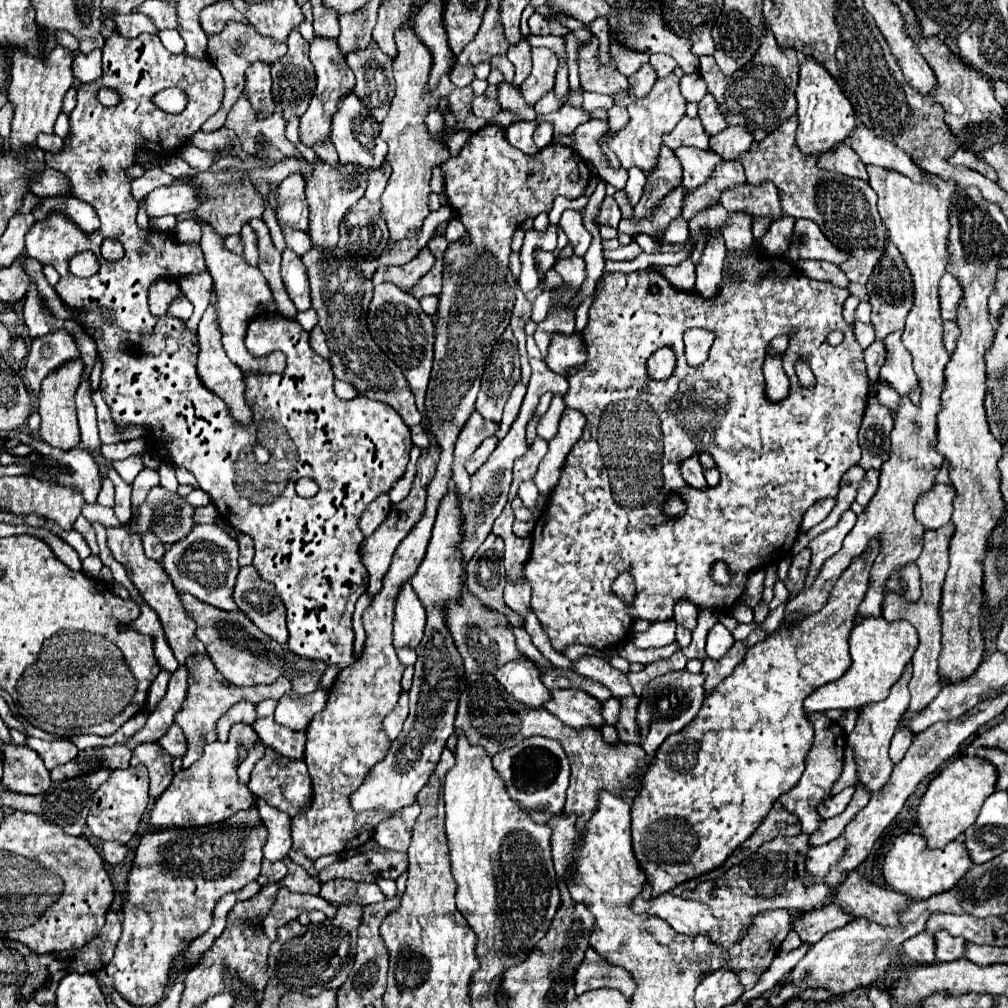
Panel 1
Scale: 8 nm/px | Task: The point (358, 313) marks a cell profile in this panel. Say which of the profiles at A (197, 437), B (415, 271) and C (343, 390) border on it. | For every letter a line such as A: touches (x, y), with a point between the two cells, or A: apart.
A: touches (389, 405)
B: touches (373, 275)
C: touches (348, 383)

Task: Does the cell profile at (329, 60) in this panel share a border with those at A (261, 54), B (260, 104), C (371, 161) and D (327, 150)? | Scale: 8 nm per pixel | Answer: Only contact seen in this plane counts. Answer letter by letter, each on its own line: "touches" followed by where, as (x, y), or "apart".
A: apart
B: apart
C: touches (335, 111)
D: touches (320, 141)

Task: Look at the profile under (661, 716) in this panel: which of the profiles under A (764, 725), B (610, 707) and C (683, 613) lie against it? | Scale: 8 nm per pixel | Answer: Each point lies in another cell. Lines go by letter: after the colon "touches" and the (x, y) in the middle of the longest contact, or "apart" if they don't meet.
A: touches (673, 734)
B: apart
C: apart

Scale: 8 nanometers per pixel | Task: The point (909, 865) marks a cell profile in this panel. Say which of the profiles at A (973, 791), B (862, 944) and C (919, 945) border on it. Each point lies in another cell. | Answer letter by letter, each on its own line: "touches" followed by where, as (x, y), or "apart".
A: touches (937, 848)
B: touches (932, 895)
C: apart

